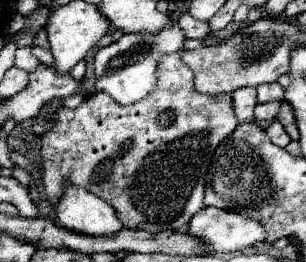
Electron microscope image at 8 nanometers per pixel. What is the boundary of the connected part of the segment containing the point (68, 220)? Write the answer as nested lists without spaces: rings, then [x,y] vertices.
[[[64,181],[64,195],[58,199],[56,217],[62,227],[88,235],[112,235],[122,229],[114,209],[94,193]]]

